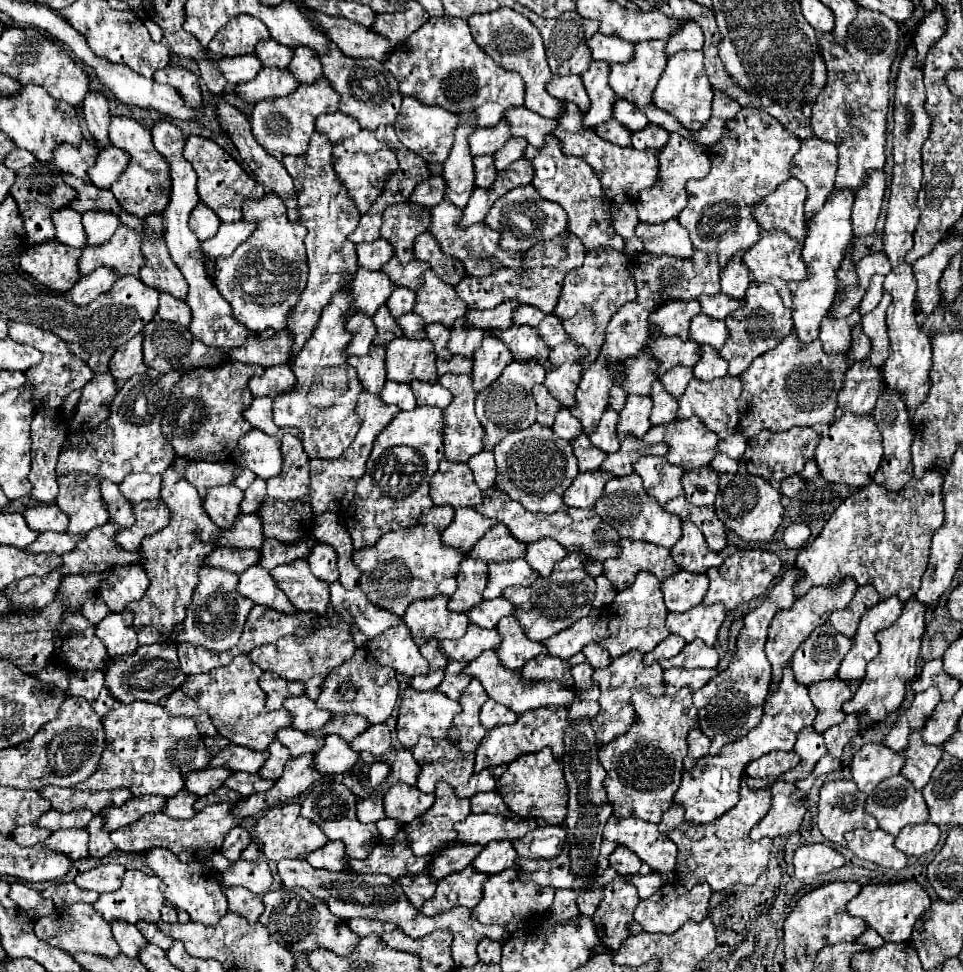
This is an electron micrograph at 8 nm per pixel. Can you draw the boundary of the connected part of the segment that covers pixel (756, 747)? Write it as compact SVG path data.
M787 665L779 687L771 691L765 699L761 723L755 729L751 729L745 737L737 739L731 745L725 745L721 755L715 755L715 757L705 755L701 757L701 761L697 761L693 769L683 771L681 787L673 797L673 805L683 807L685 811L683 823L685 825L713 823L715 819L725 815L729 809L733 809L739 801L739 785L741 785L741 777L745 773L743 769L747 767L747 763L767 755L769 751L777 751L777 749L791 751L795 745L797 733L805 725L811 725L815 715L817 715L817 709L813 707L805 685L797 685L797 681L793 681L793 673L789 673L789 665Z

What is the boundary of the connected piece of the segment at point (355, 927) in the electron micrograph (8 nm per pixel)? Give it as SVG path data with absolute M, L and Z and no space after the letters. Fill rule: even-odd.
M349 919L347 925L359 937L365 937L365 935L371 935L371 933L383 935L383 921L379 921L379 919Z

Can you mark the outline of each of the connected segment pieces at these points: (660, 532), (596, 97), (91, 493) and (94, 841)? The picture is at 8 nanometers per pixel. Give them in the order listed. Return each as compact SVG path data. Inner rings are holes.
M631 473L625 477L613 477L605 485L605 493L601 495L601 501L597 501L595 507L597 507L597 513L601 513L601 517L605 517L607 521L613 521L615 529L625 539L647 541L667 549L681 539L681 519L667 513L661 505L657 505L657 501L649 501L649 497L645 497L645 489L637 473Z
M591 61L589 69L581 75L591 99L591 107L583 117L585 127L597 127L599 123L605 123L613 117L613 103L617 101L617 95L607 83L609 71L611 71L609 63Z
M63 473L57 475L59 493L57 507L69 515L69 533L85 535L97 525L109 521L107 505L101 497L101 479L89 473Z
M95 815L93 821L87 825L87 829L91 835L91 839L89 839L89 855L91 857L103 859L105 855L109 855L115 849L113 841L109 839L109 831L103 829L103 817Z

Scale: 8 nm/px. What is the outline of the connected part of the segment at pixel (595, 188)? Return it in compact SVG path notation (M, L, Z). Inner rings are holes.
M547 137L547 143L543 149L535 149L529 145L525 149L523 157L527 161L531 161L531 165L535 169L533 185L539 191L539 195L549 201L559 203L567 211L569 231L575 233L589 251L607 245L609 239L615 237L615 229L611 223L613 203L609 199L605 199L601 181L595 175L595 171L589 169L589 163L585 163L581 157L565 155L561 151L561 141L553 139L553 137Z

